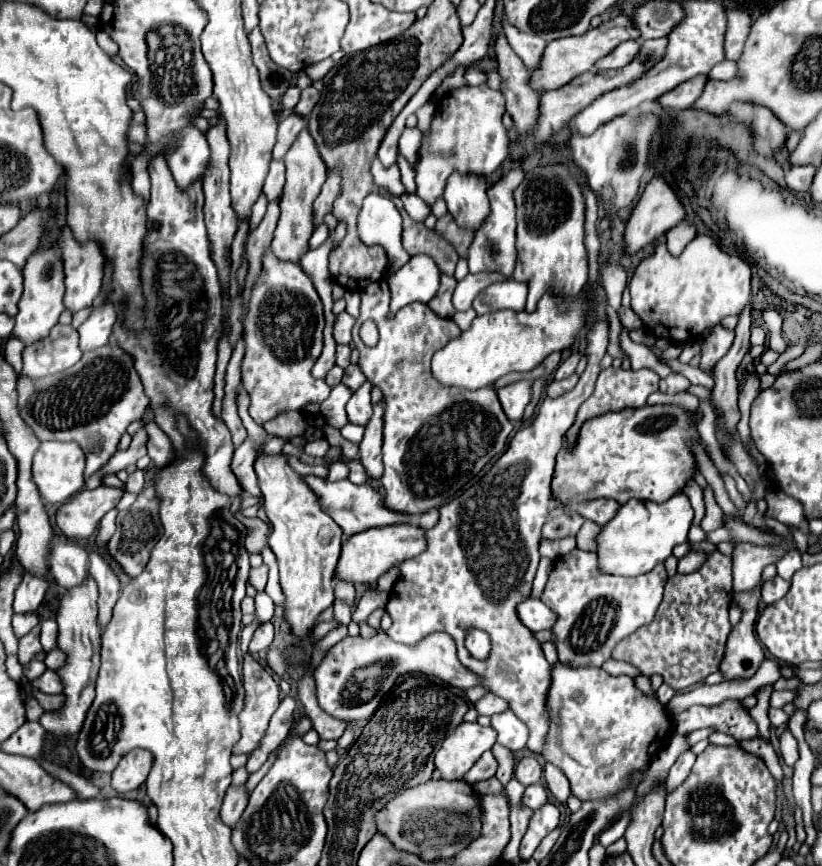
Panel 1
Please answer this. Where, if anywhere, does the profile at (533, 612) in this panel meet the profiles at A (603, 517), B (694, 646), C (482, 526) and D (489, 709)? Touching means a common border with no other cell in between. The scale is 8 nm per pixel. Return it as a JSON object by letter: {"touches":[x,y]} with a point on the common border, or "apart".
{"A":"apart","B":"apart","C":{"touches":[519,618]},"D":"apart"}

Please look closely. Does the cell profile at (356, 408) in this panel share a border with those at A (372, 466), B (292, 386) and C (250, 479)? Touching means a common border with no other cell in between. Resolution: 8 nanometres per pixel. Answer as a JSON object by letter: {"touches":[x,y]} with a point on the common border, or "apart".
{"A":{"touches":[371,416]},"B":"apart","C":"apart"}

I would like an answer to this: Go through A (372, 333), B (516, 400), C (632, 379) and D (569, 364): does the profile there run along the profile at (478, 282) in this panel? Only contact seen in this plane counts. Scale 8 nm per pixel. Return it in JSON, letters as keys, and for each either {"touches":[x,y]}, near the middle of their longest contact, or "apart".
{"A":"apart","B":"apart","C":"apart","D":"apart"}

